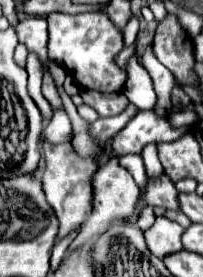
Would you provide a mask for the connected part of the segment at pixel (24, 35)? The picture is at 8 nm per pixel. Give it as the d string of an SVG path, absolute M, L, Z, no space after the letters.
M29 16L17 26L19 42L27 46L27 50L35 52L39 58L49 62L47 58L47 20L43 16Z

